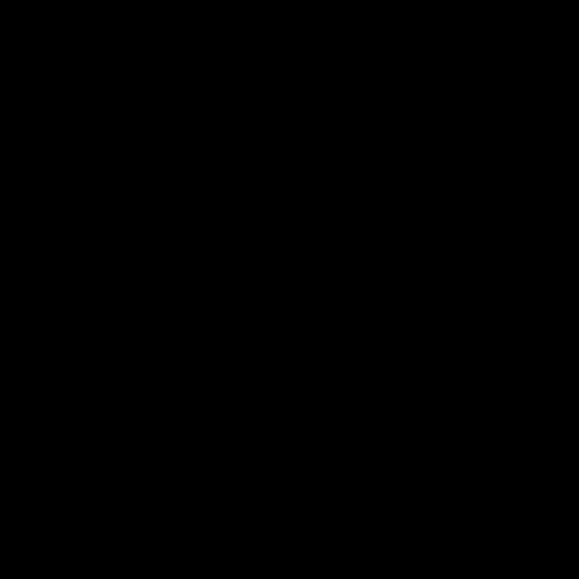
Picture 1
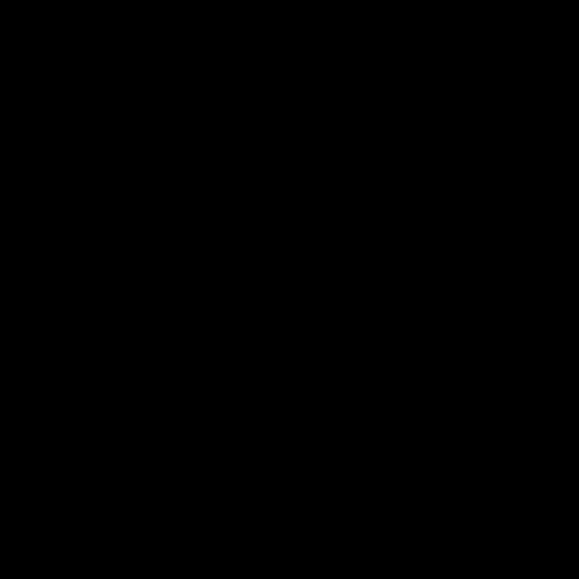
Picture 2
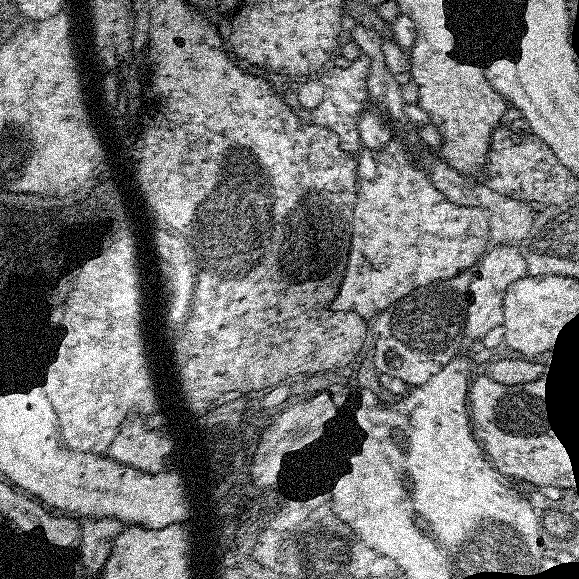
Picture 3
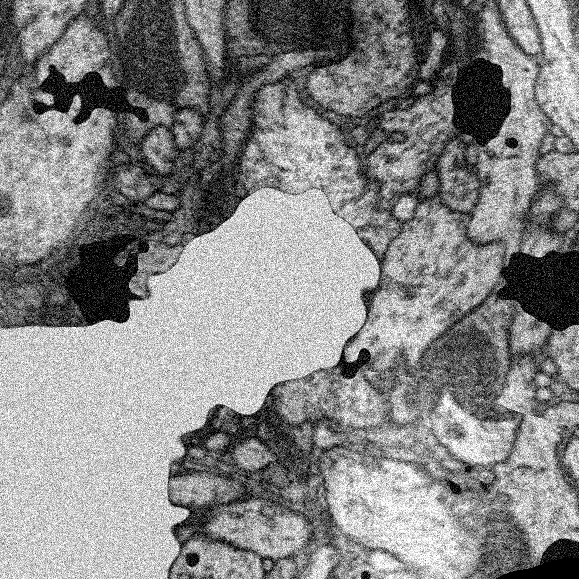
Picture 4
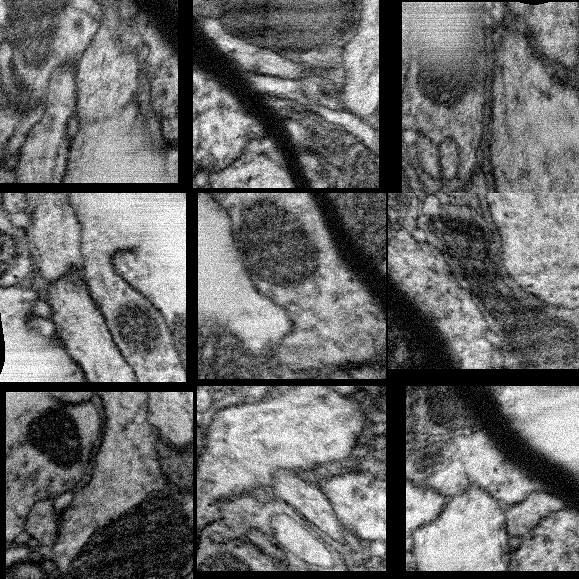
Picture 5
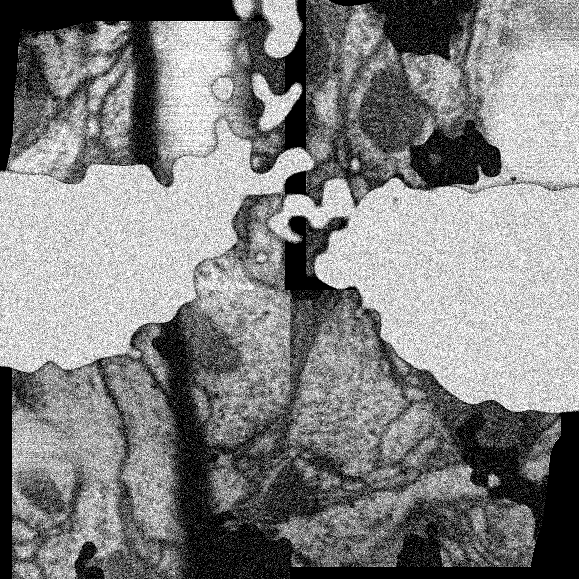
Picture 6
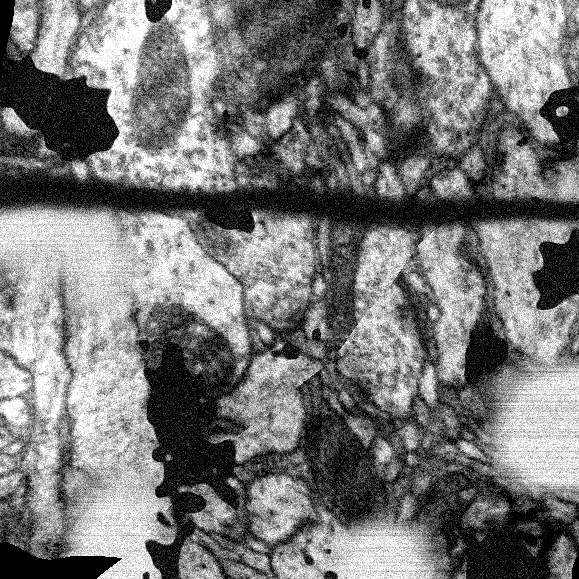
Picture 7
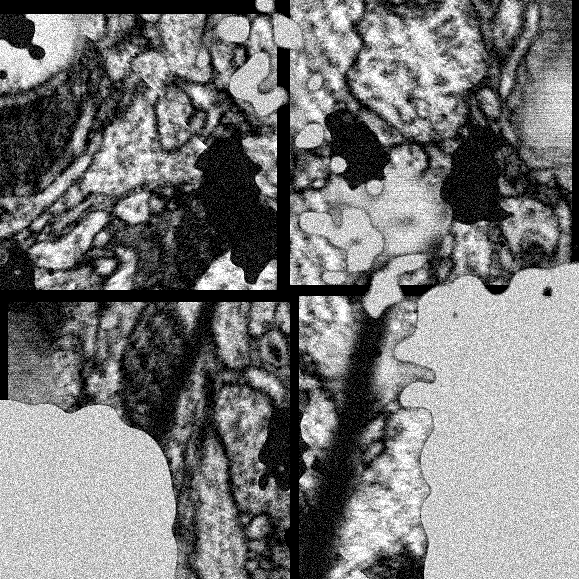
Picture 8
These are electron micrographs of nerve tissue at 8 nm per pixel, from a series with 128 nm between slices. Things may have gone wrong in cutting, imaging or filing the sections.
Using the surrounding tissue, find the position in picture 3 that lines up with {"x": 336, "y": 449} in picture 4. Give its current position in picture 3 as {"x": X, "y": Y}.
{"x": 262, "y": 403}

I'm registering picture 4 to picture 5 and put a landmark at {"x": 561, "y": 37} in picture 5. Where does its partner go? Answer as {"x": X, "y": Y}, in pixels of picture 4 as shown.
{"x": 26, "y": 62}

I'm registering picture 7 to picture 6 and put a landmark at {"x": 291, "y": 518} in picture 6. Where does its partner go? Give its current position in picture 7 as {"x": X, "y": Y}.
{"x": 350, "y": 497}

